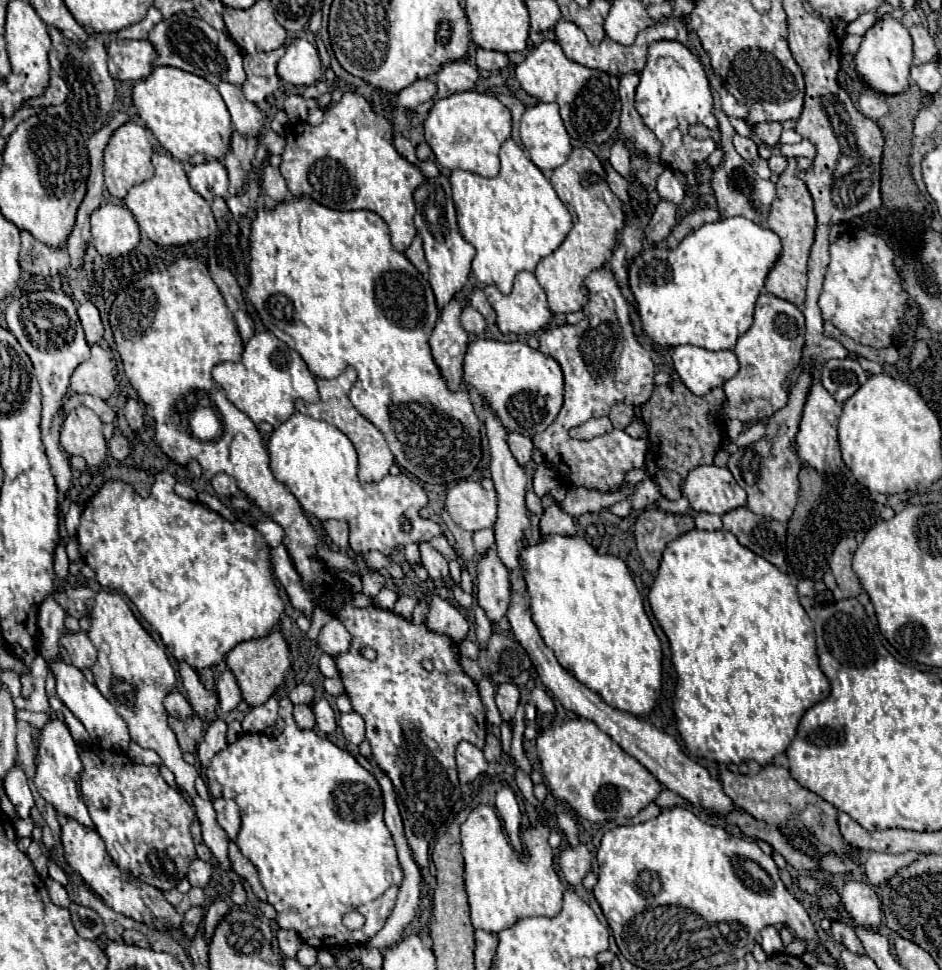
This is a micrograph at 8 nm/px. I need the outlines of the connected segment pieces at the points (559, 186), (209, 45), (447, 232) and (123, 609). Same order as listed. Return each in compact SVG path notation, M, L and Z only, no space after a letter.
M573 149L571 157L553 171L551 185L557 197L565 203L573 216L573 229L567 233L565 241L547 257L537 263L535 277L545 289L549 309L553 315L565 315L581 311L587 297L583 293L583 279L607 263L617 237L623 229L623 205L613 195L605 181L605 171L601 161L591 149Z
M185 13L171 15L169 19L163 19L149 31L147 41L155 47L155 53L157 53L153 65L171 65L171 67L195 73L205 81L209 81L211 85L219 85L221 81L241 85L245 81L241 49L227 33L213 29L203 19L189 17Z
M439 175L433 181L425 181L415 191L415 203L417 203L415 225L417 225L417 231L423 237L423 245L425 245L425 257L429 263L429 283L435 293L437 307L443 309L451 299L457 297L457 293L467 283L475 249L461 237L461 233L457 229L451 187L449 187L449 179L445 175Z
M99 591L95 595L95 605L91 609L91 627L89 627L87 635L97 649L97 663L91 669L97 689L101 691L103 697L107 697L107 701L117 709L117 713L127 721L131 739L137 745L141 745L143 749L157 751L159 757L163 759L163 763L173 771L179 789L183 789L185 793L191 795L193 805L195 805L195 813L197 813L201 827L203 827L203 841L207 843L211 853L217 857L217 861L225 869L229 869L227 837L215 821L213 803L203 801L195 793L197 769L183 761L177 739L167 725L167 711L163 707L163 697L175 687L177 677L175 677L175 669L169 663L165 651L141 627L141 623L131 613L127 601L119 593Z

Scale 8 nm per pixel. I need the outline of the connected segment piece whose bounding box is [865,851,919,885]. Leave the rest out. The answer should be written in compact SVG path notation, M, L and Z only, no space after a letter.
M907 851L901 855L887 855L887 853L869 853L865 859L865 875L871 885L879 885L895 875L901 867L913 863L919 857L917 851Z

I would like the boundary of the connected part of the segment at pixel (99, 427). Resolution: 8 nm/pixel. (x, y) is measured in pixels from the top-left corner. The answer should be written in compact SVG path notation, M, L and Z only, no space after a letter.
M85 405L65 415L59 441L69 455L81 455L87 461L87 467L97 467L107 453L103 423L97 413Z

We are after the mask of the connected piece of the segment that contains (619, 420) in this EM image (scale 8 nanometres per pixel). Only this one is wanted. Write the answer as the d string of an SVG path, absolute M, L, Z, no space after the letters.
M617 403L617 405L611 409L609 419L611 419L611 423L613 423L617 429L625 429L627 425L631 425L631 421L637 419L637 413L635 413L633 407L627 407L627 405L623 405L623 403Z

